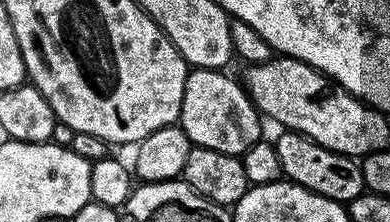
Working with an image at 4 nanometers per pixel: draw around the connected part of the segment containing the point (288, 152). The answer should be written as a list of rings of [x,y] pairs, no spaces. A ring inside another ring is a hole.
[[[290,130],[285,131],[274,146],[277,150],[277,159],[281,162],[283,175],[290,183],[305,190],[313,190],[313,194],[321,194],[344,206],[356,200],[358,196],[364,195],[363,166],[356,157],[337,154],[313,142],[313,138]]]

